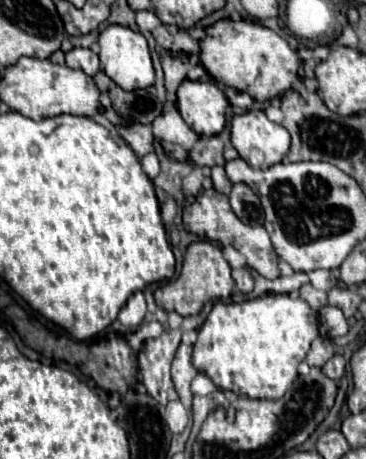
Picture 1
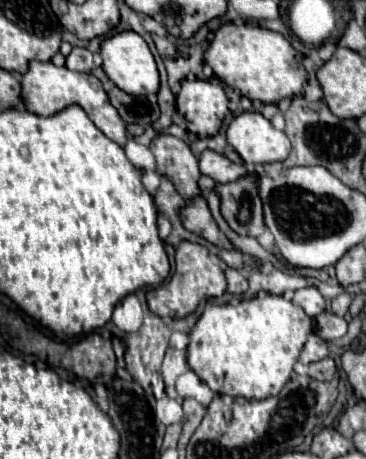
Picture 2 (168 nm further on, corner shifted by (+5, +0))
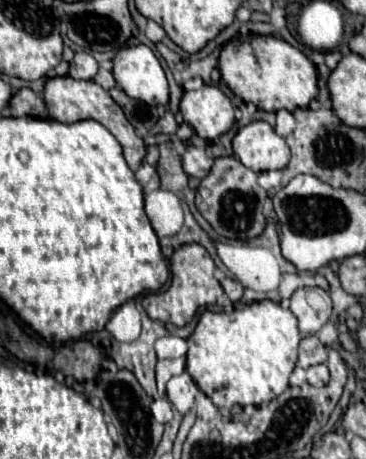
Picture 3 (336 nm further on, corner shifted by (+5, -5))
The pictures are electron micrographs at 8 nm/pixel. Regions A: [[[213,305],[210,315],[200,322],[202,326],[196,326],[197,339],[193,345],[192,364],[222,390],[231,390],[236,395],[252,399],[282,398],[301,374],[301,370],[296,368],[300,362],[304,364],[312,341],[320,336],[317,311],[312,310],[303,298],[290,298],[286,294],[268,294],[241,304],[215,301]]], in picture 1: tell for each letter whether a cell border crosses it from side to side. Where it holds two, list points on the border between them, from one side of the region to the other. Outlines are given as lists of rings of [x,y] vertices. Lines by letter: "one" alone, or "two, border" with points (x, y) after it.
A: one

